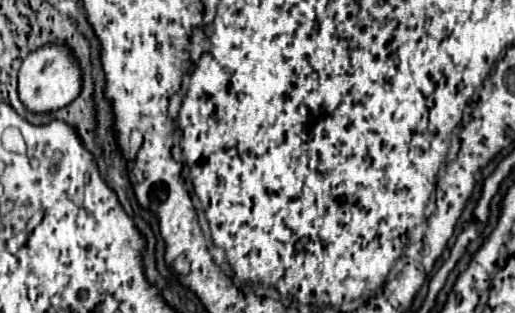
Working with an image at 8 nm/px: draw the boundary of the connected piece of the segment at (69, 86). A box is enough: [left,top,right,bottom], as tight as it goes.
[18,43,82,113]

